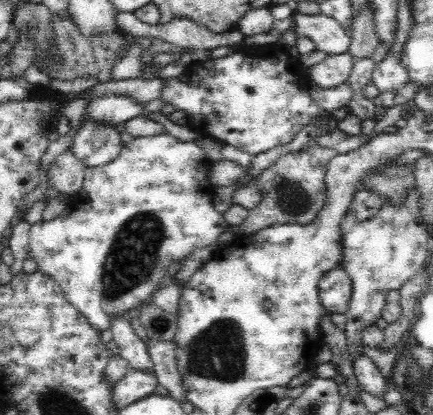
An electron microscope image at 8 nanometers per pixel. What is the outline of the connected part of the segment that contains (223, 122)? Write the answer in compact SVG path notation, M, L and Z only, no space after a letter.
M276 43L271 45L262 46L261 48L243 48L240 50L232 51L230 54L223 57L210 57L205 62L200 63L196 67L187 67L186 71L176 78L164 78L159 90L159 99L163 106L172 106L174 110L178 112L184 112L187 116L187 122L191 129L197 134L215 139L223 145L230 145L237 148L238 151L244 151L251 156L264 154L276 146L286 146L290 144L312 120L318 117L320 107L316 105L310 92L308 92L308 79L305 77L304 72L298 64L298 57L290 56L290 53L286 50L286 47L282 43Z

